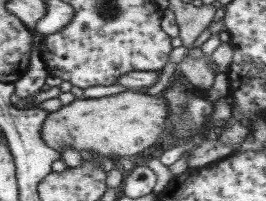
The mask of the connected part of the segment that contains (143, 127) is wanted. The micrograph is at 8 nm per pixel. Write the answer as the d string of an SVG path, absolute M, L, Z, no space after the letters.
M129 89L116 95L101 98L80 97L72 103L62 106L58 111L50 112L42 126L42 139L50 149L62 153L64 147L72 147L74 151L81 152L85 156L104 156L108 159L118 161L118 157L126 159L138 157L144 149L148 149L156 138L166 128L166 103L162 95L152 96L141 93L139 89Z

